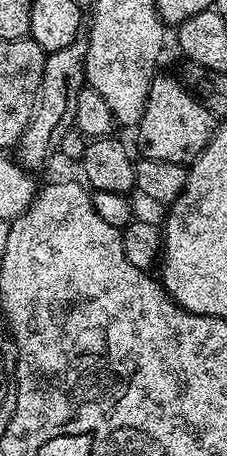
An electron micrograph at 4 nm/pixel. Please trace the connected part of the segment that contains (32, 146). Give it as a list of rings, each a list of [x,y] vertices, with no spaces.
[[[77,38],[62,50],[49,52],[44,58],[44,73],[40,83],[40,95],[36,97],[36,108],[32,120],[26,126],[18,145],[19,163],[29,170],[37,170],[48,160],[48,155],[57,151],[60,139],[76,123],[74,110],[78,106],[78,94],[86,86],[87,39]]]

